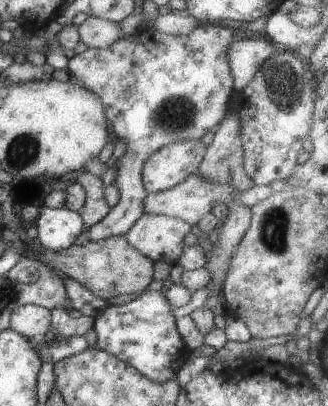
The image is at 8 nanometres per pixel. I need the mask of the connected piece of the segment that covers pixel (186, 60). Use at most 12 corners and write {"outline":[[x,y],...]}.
{"outline":[[142,27],[68,59],[100,98],[118,200],[89,241],[143,213],[141,168],[217,129],[232,28]]}

